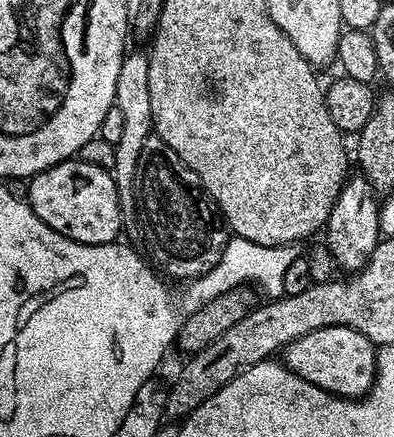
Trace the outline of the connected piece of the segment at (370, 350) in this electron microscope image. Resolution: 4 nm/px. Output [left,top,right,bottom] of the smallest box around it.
[284,326,376,399]

